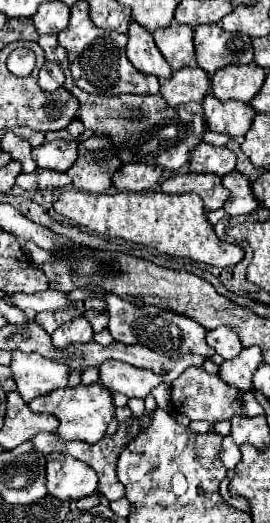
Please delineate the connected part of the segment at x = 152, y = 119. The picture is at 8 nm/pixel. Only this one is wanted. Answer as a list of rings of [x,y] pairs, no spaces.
[[[40,36],[38,38],[40,48],[46,54],[46,62],[58,62],[62,66],[62,72],[66,74],[66,82],[62,88],[70,90],[80,102],[78,120],[94,132],[94,136],[106,136],[112,140],[114,148],[118,150],[118,160],[122,164],[142,162],[142,164],[154,164],[164,170],[178,170],[182,168],[188,158],[190,150],[202,142],[202,134],[206,132],[204,112],[202,106],[192,102],[188,106],[170,108],[166,100],[160,94],[150,96],[138,96],[138,94],[122,94],[122,96],[92,96],[84,90],[78,90],[72,82],[66,50],[58,44],[56,36]]]

